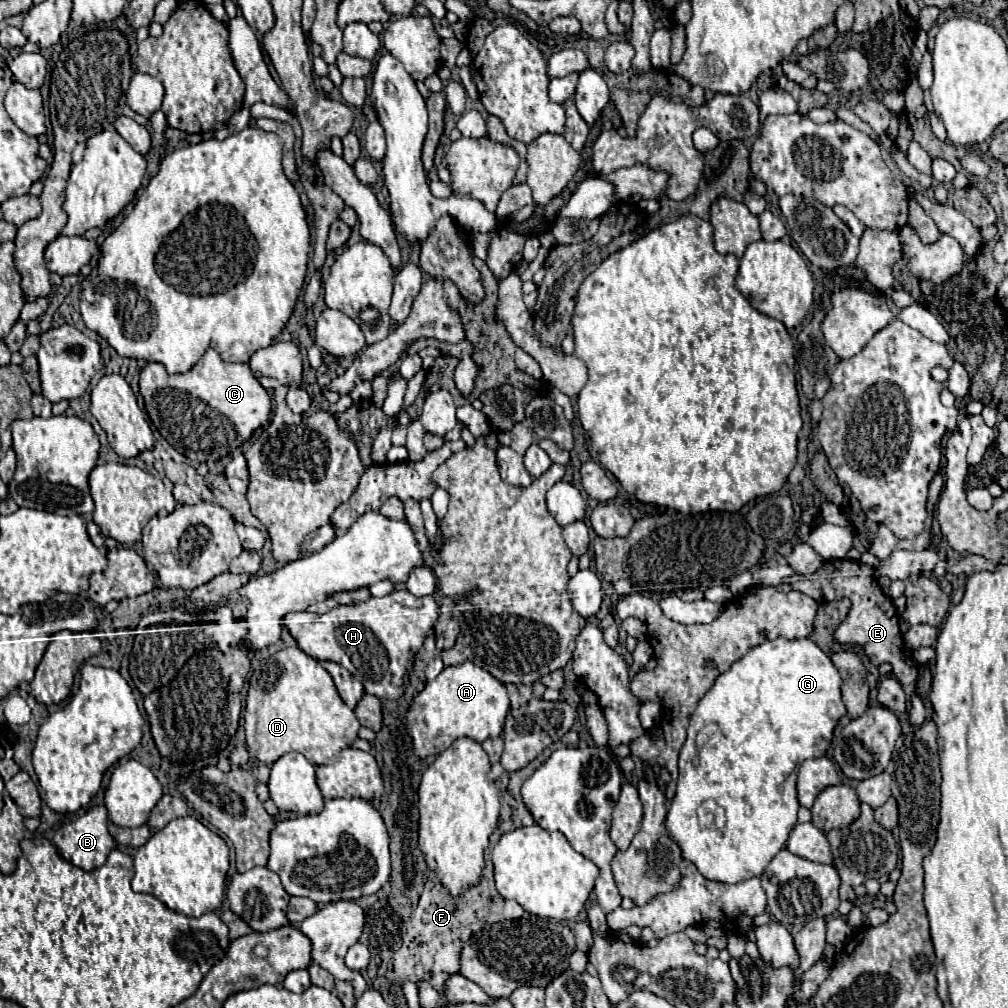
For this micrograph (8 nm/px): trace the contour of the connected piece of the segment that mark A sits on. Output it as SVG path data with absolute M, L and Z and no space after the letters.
M470 660L460 666L448 666L440 676L426 684L426 688L414 696L404 724L414 740L414 752L420 758L444 752L454 740L466 736L476 742L486 738L498 738L504 728L504 718L510 710L506 688L490 672L472 664Z

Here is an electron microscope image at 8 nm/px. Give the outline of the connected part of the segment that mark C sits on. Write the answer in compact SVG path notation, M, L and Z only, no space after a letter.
M208 350L200 362L184 374L170 376L162 364L148 364L140 372L140 394L146 412L162 438L180 454L196 462L216 462L228 456L246 442L254 430L268 424L272 412L272 398L254 378L250 366L228 364L216 350Z

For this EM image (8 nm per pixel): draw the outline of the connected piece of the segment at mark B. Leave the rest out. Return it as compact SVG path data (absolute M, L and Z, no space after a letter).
M94 806L86 814L82 814L78 820L60 826L56 830L56 834L54 834L54 844L56 844L58 852L62 854L62 858L70 860L74 866L78 866L82 870L100 868L106 862L110 850L116 848L116 840L108 832L108 812L106 812L106 806Z

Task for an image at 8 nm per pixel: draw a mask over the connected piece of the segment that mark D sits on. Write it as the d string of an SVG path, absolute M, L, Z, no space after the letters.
M294 646L294 648L284 648L276 652L254 670L250 678L248 698L246 698L244 728L246 728L248 752L260 762L272 766L282 754L294 750L304 754L314 766L320 766L320 764L326 764L332 756L336 756L340 750L348 748L358 738L360 722L354 710L350 710L340 698L332 676L322 668L322 664L316 658L302 652L298 646Z

